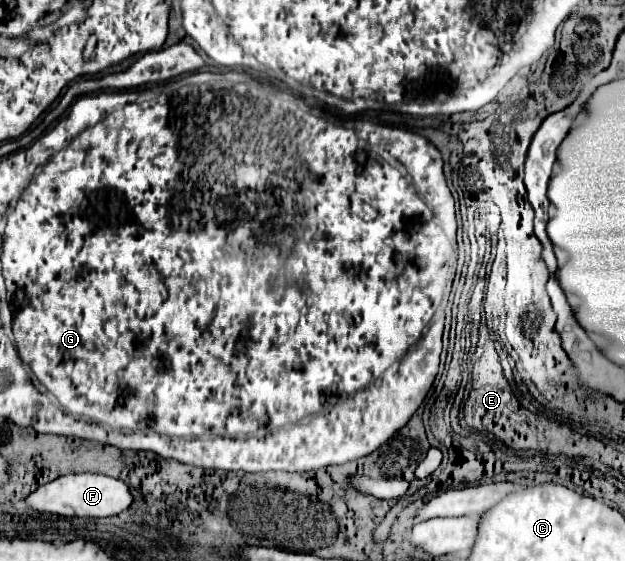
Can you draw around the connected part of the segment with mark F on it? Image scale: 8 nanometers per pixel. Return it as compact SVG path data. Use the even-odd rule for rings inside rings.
M69 473L63 477L53 479L51 483L41 485L37 491L25 497L25 505L39 513L53 513L63 517L109 517L119 515L131 505L131 493L127 485L119 479L107 475L93 475L93 473Z

